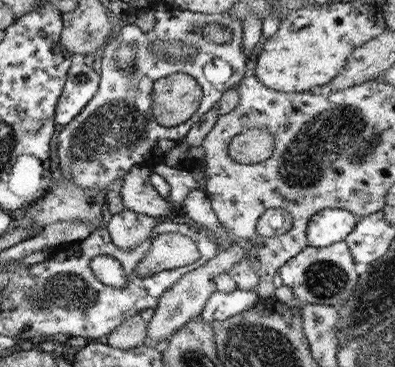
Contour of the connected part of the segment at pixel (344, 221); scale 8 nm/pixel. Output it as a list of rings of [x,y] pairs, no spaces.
[[[326,208],[316,213],[307,225],[307,246],[324,248],[346,241],[358,218],[347,209]]]

